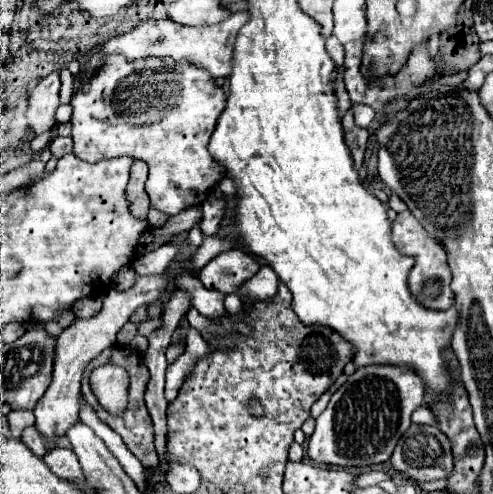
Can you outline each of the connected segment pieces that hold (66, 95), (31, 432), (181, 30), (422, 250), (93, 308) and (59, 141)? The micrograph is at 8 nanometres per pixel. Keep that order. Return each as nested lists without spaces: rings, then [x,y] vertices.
[[[62,70],[62,90],[60,90],[60,102],[68,104],[74,92],[74,76],[70,74],[70,70]]]
[[[30,426],[30,428],[24,428],[24,432],[22,432],[22,442],[36,454],[36,456],[44,456],[44,452],[46,452],[46,444],[44,444],[44,438],[42,436],[38,436],[40,432],[34,428],[34,426]]]
[[[234,12],[228,20],[224,20],[222,24],[212,24],[212,26],[182,26],[176,24],[172,20],[148,20],[142,26],[134,28],[128,34],[122,34],[118,38],[112,38],[110,42],[102,44],[100,48],[96,48],[90,56],[88,56],[88,64],[90,64],[90,74],[94,74],[104,58],[108,54],[122,54],[128,58],[142,58],[142,56],[170,56],[174,60],[190,60],[194,66],[200,66],[204,70],[208,70],[214,78],[220,76],[228,76],[228,72],[232,72],[232,48],[236,42],[236,32],[248,22],[248,12]]]
[[[408,210],[400,212],[392,222],[392,244],[398,248],[400,254],[412,256],[416,260],[408,276],[408,288],[414,300],[430,310],[448,310],[454,304],[454,294],[450,290],[450,268],[446,262],[446,252],[436,240],[426,234],[424,226]]]
[[[86,296],[84,300],[78,300],[72,306],[72,310],[78,318],[92,318],[100,312],[100,308],[102,308],[102,302],[100,302],[100,298],[94,298],[94,296]]]
[[[56,136],[50,142],[50,152],[54,158],[62,158],[64,154],[72,152],[72,138],[70,136]]]

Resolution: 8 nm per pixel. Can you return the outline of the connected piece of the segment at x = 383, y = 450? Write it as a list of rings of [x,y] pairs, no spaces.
[[[378,364],[378,366],[364,366],[358,368],[352,376],[348,376],[346,384],[340,386],[332,398],[328,408],[320,414],[316,420],[316,430],[308,442],[308,458],[314,460],[316,464],[326,464],[326,466],[372,466],[372,464],[382,464],[390,458],[398,438],[408,430],[410,416],[412,412],[422,404],[424,400],[424,382],[412,368],[404,366],[392,366],[392,364]]]

